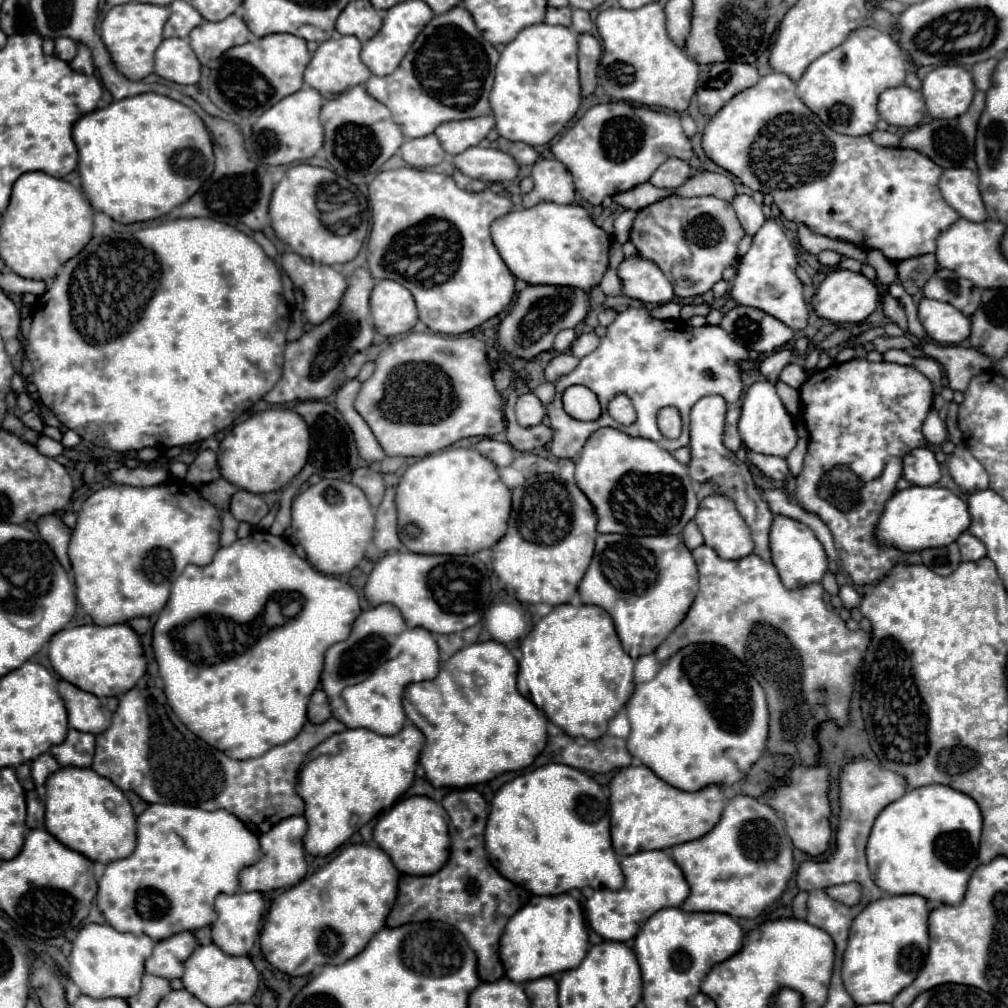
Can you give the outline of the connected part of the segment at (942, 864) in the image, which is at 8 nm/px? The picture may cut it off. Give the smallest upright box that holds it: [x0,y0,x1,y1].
[867,784,981,906]

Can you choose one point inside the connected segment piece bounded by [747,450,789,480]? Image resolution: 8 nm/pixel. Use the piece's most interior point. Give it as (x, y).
(773, 466)

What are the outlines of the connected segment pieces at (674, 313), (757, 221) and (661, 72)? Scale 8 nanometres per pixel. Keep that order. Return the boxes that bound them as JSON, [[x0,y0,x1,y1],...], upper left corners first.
[[651,302,681,320],[731,194,765,234],[595,2,699,112]]

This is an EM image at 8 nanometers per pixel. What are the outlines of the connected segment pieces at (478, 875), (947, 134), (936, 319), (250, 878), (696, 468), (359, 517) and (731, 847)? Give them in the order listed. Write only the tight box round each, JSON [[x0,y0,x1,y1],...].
[[387,788,525,982],[901,92,985,170],[919,298,971,344],[239,816,307,892],[691,396,773,560],[291,480,375,576],[671,796,793,918]]

